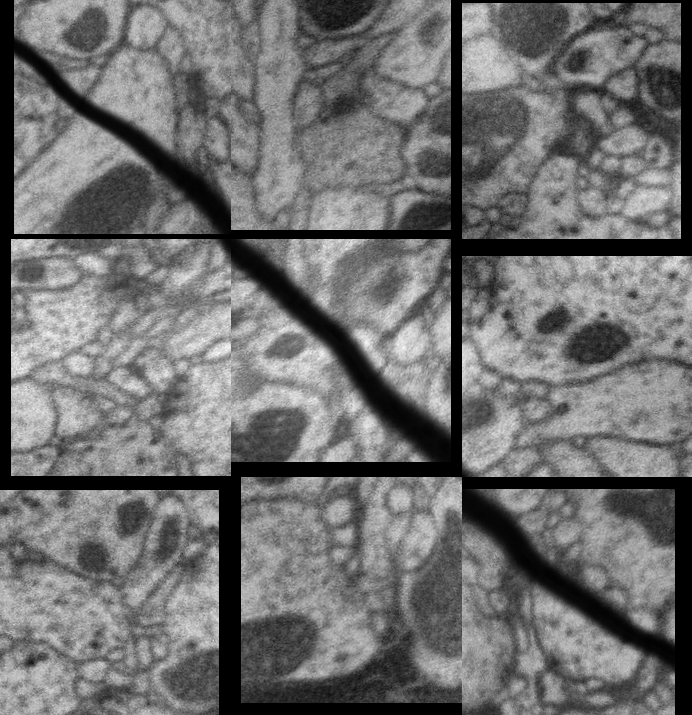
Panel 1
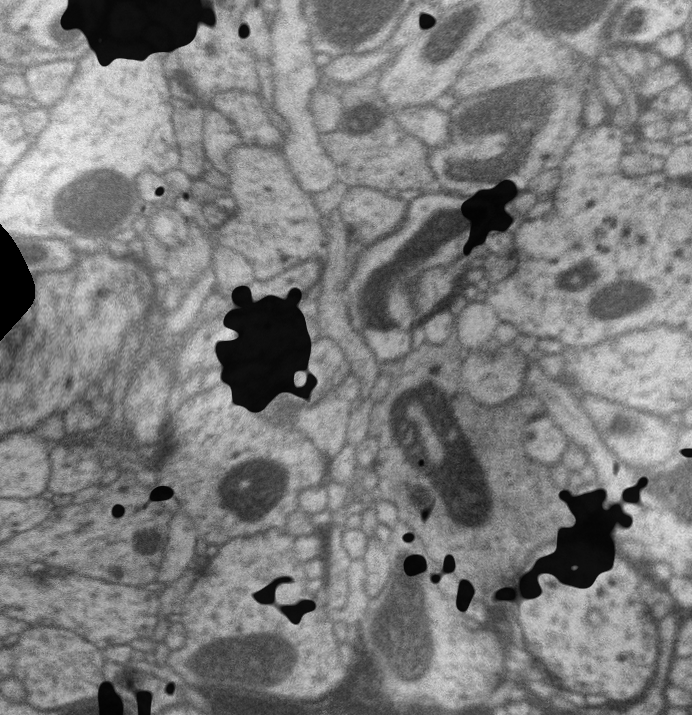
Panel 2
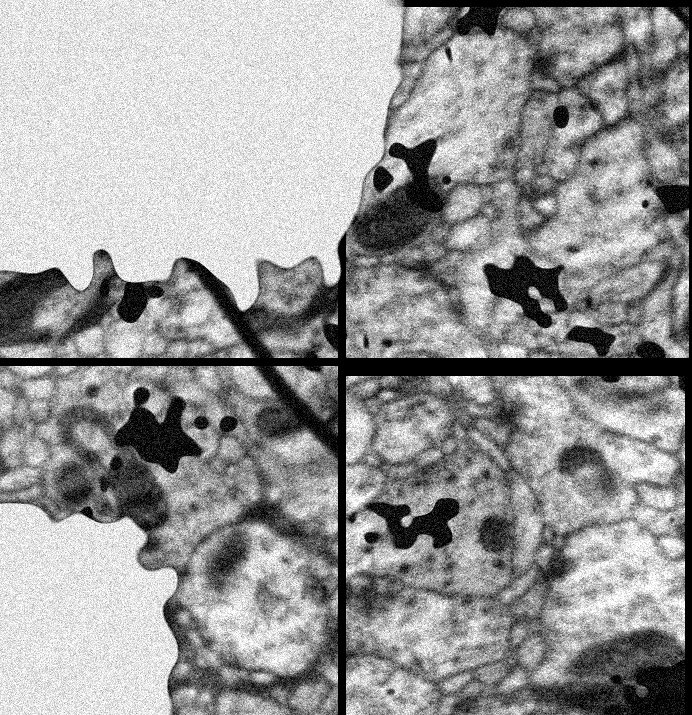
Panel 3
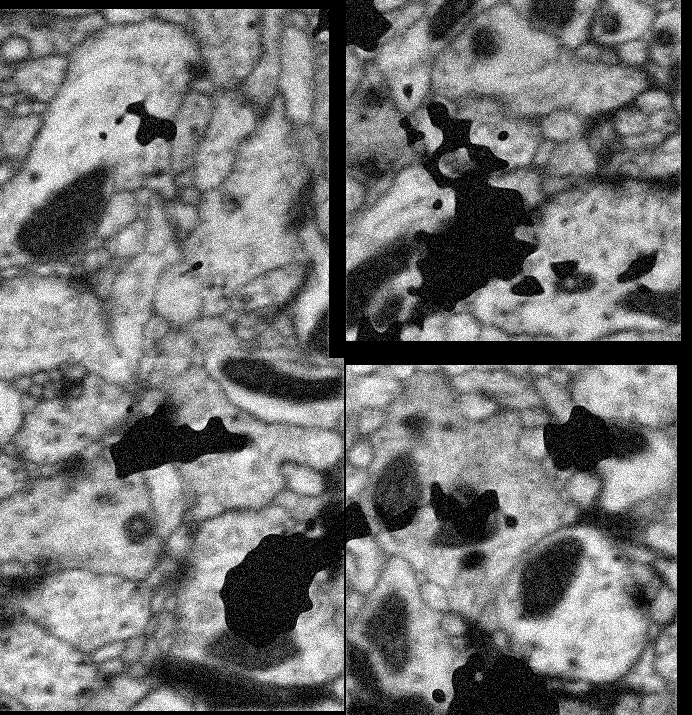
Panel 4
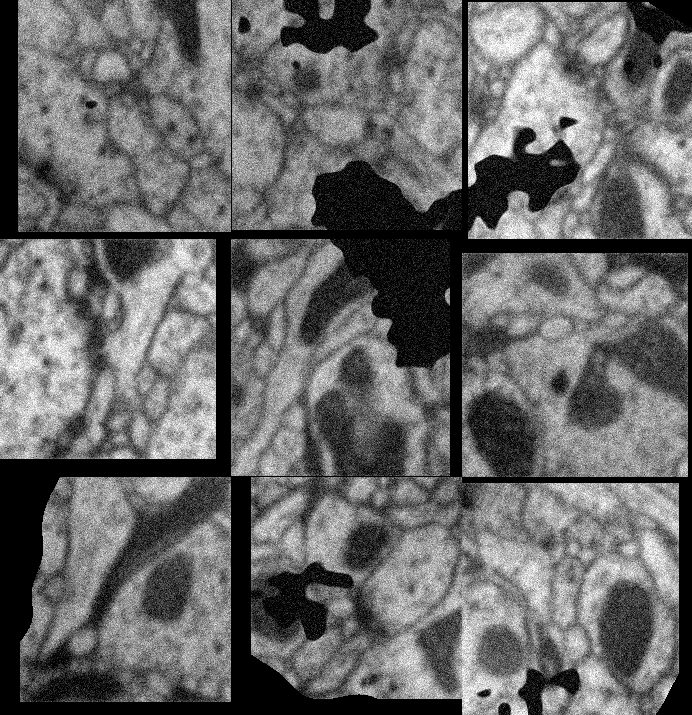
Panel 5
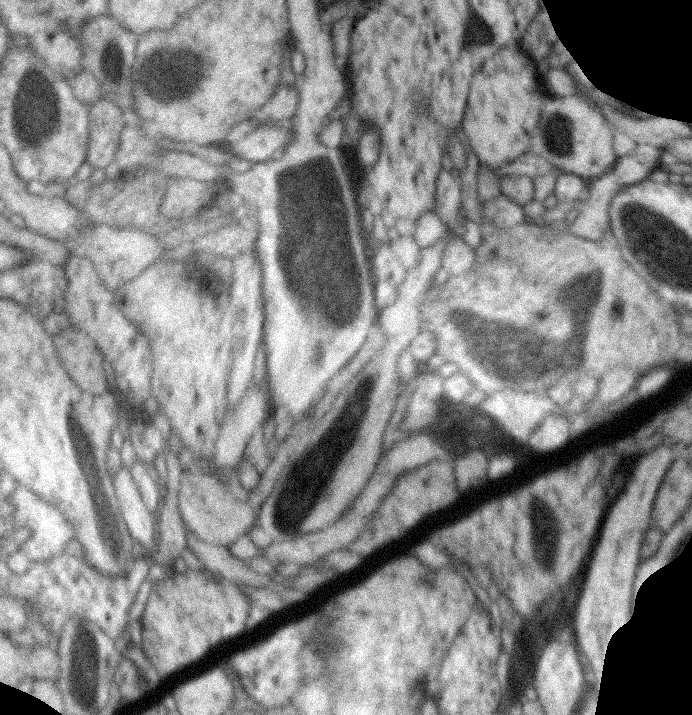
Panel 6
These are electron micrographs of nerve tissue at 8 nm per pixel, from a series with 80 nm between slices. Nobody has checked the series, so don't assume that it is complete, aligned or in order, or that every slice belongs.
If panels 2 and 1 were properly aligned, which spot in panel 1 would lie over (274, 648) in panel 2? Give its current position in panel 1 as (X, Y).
(296, 631)

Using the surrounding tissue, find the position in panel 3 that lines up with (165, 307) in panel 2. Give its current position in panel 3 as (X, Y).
(460, 307)

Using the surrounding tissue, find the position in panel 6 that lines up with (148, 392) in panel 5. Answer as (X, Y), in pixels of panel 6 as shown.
(296, 51)

